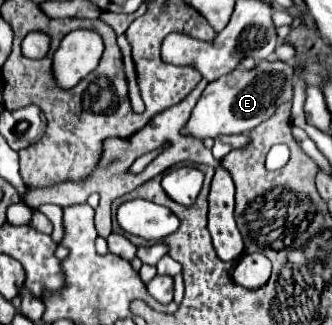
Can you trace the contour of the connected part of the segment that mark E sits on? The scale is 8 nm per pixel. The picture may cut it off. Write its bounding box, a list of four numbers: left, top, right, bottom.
[182,61,294,139]

